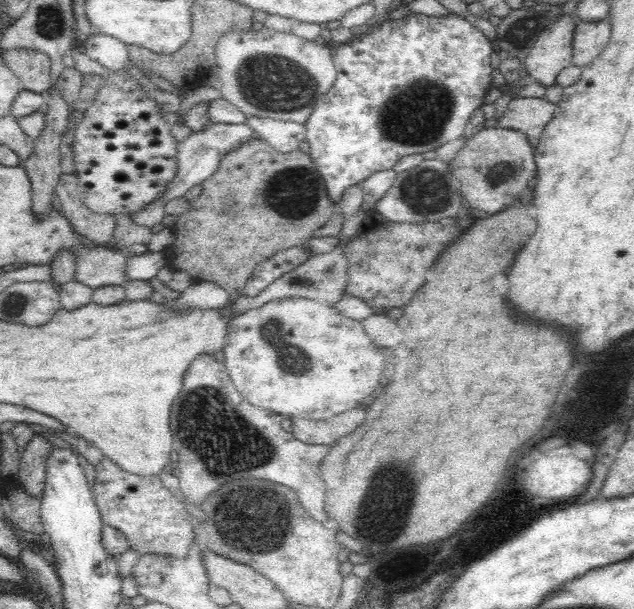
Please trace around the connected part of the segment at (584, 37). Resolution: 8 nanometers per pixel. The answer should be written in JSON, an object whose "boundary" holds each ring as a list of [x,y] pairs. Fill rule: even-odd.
{"boundary":[[[611,18],[597,22],[579,22],[573,32],[573,66],[589,66],[611,40]]]}

